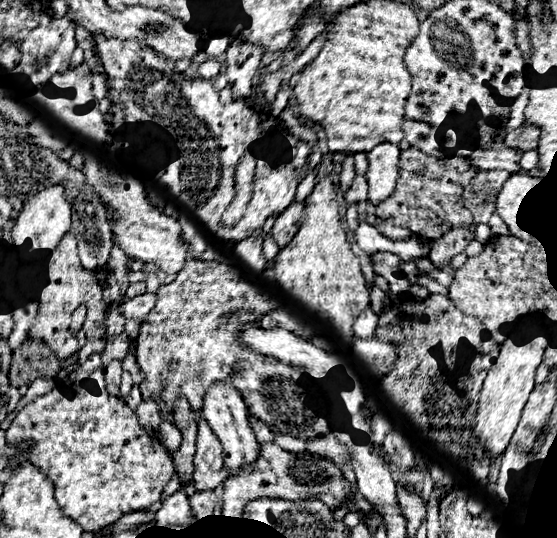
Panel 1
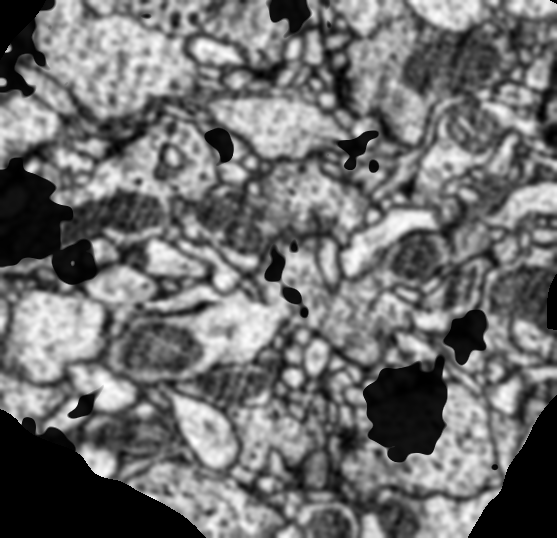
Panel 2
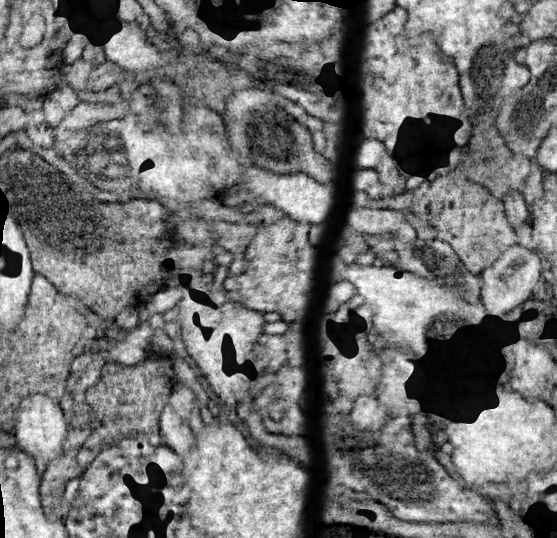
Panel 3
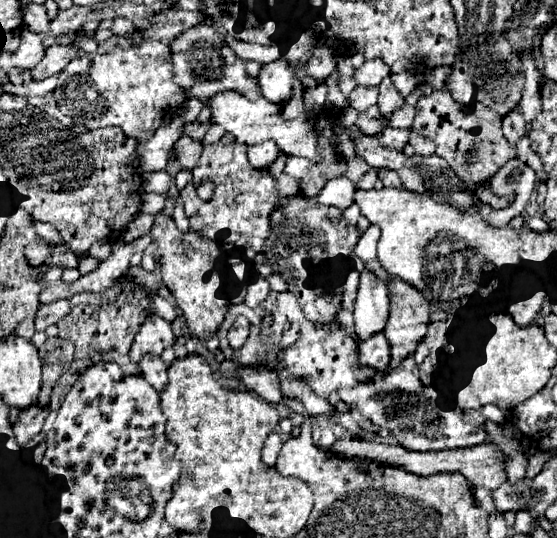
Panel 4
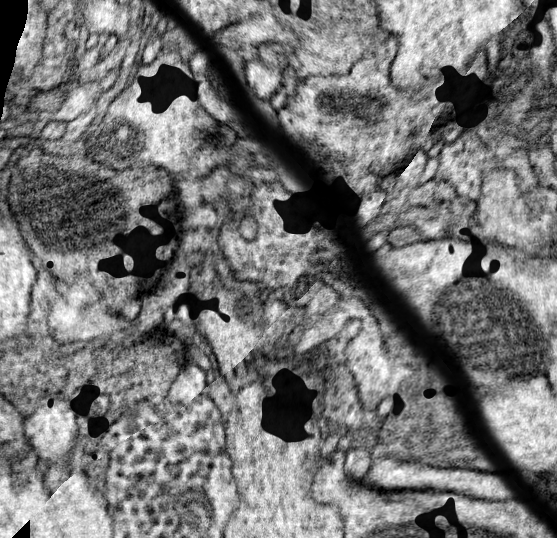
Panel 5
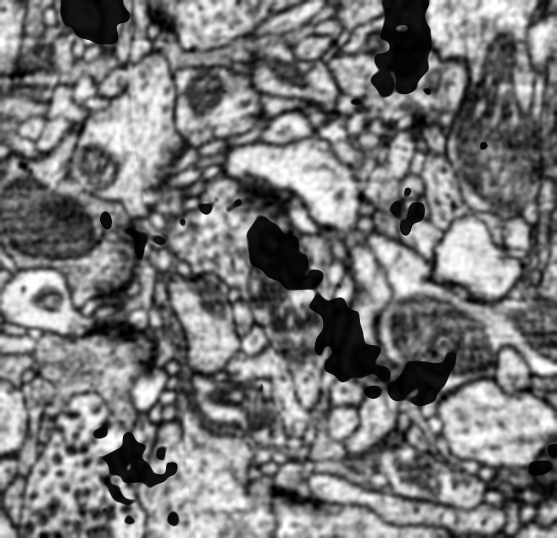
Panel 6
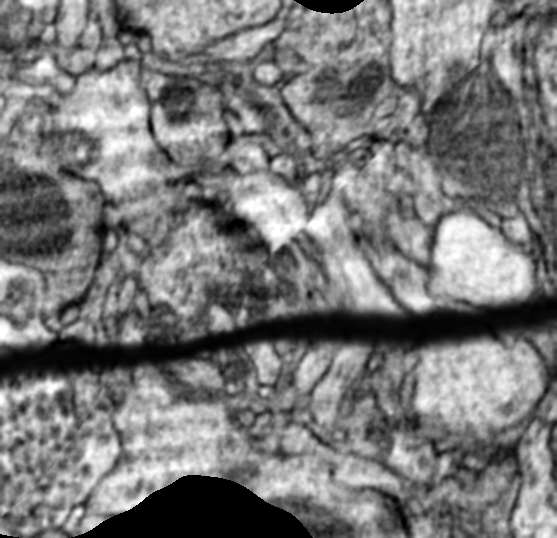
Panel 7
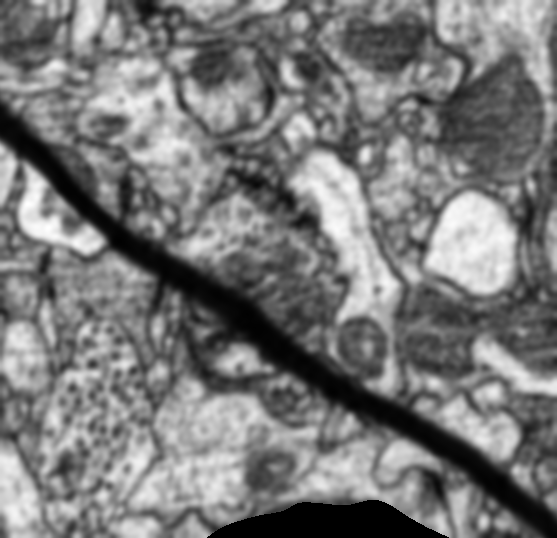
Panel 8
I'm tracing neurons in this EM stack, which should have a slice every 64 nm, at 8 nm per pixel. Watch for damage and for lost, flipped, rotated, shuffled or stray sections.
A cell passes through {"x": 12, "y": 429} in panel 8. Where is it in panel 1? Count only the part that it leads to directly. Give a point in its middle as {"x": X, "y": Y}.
{"x": 496, "y": 156}

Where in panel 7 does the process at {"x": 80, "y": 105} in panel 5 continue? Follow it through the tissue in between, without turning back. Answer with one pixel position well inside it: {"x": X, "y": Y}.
{"x": 49, "y": 95}

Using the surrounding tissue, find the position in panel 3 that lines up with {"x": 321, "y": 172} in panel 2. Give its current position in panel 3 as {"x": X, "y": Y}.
{"x": 245, "y": 272}

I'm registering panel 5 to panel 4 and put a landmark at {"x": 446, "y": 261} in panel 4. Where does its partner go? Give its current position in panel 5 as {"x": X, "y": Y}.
{"x": 468, "y": 311}

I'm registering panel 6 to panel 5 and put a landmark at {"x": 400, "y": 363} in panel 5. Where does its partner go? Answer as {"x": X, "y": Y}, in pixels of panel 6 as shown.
{"x": 310, "y": 409}

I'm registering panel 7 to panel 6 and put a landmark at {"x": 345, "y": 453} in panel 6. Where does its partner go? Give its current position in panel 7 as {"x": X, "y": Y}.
{"x": 310, "y": 400}

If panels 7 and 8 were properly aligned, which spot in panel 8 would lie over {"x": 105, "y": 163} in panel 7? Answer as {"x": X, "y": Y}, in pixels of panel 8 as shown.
{"x": 129, "y": 134}

